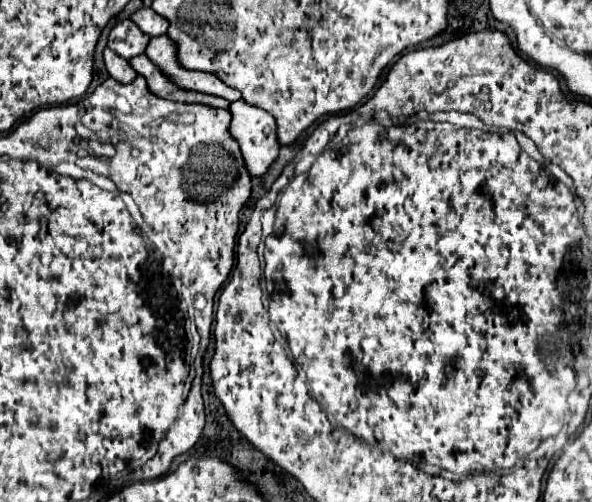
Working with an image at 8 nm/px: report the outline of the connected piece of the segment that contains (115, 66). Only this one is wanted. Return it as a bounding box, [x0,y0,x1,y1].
[103,49,137,83]

